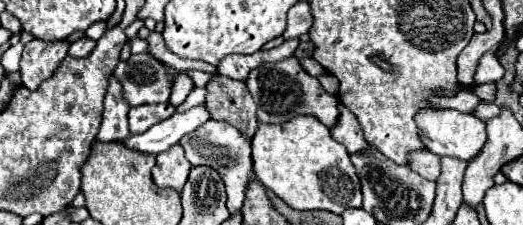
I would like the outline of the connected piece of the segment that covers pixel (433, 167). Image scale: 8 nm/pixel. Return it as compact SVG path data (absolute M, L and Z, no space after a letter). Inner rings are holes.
M419 149L419 151L415 151L415 153L409 153L407 157L409 157L407 165L409 165L415 173L419 173L421 177L425 177L425 179L429 179L429 181L437 181L439 171L441 171L439 155L431 153L429 149Z

